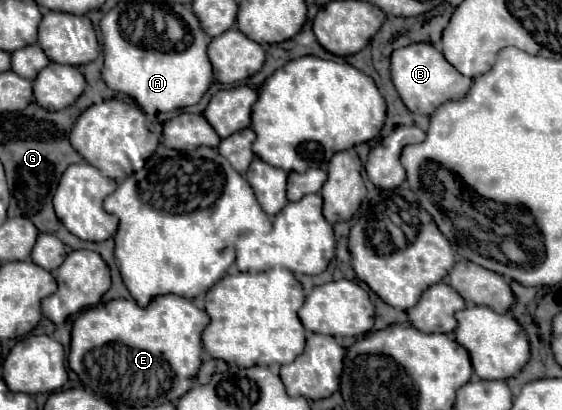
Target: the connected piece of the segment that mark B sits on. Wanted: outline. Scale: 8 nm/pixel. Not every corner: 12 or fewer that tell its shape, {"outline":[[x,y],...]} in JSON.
{"outline":[[430,43],[392,53],[390,75],[412,113],[460,101],[472,79]]}

